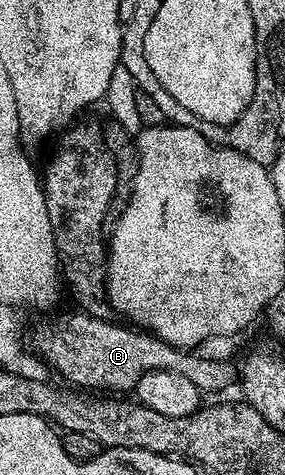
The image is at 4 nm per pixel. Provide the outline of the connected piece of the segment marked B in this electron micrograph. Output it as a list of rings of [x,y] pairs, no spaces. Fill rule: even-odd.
[[[67,314],[64,318],[59,318],[55,322],[55,327],[47,334],[47,358],[51,361],[51,366],[59,374],[64,374],[68,378],[68,383],[74,384],[79,388],[87,388],[83,386],[96,386],[96,391],[99,392],[123,392],[119,390],[127,390],[127,392],[134,391],[136,384],[139,382],[139,377],[143,374],[148,374],[151,370],[172,370],[177,372],[181,376],[185,376],[185,380],[193,380],[193,384],[201,392],[207,392],[207,390],[223,390],[231,381],[236,381],[237,378],[237,362],[235,366],[235,341],[234,337],[228,336],[225,338],[210,338],[205,340],[201,344],[197,344],[194,348],[176,348],[171,346],[167,342],[163,342],[159,338],[155,337],[154,334],[150,332],[144,332],[139,328],[132,328],[130,325],[127,326],[118,326],[115,322],[106,322],[103,318],[90,318],[87,314]]]

